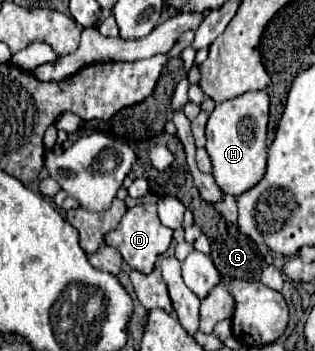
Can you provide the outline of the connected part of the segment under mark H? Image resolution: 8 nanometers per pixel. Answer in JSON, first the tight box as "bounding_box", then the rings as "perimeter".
{"bounding_box":[206,92,268,196],"perimeter":[[[246,92],[246,96],[236,96],[234,100],[226,100],[226,102],[220,102],[216,104],[214,112],[210,114],[208,118],[208,124],[206,124],[206,150],[208,150],[208,156],[212,160],[212,176],[216,180],[216,184],[220,186],[220,190],[224,194],[230,194],[230,196],[240,196],[244,194],[246,190],[250,190],[252,186],[256,186],[260,182],[260,178],[264,176],[266,172],[266,126],[268,126],[268,94],[266,92]]]}

